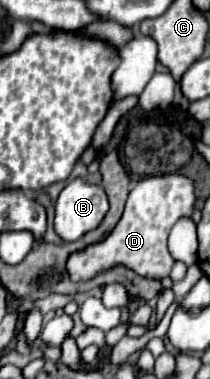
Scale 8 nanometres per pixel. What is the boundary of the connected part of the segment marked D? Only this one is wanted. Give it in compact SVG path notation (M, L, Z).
M154 175L144 177L130 191L124 213L106 239L86 245L80 251L72 251L66 261L66 271L72 281L90 281L96 275L124 265L144 279L164 279L170 275L174 257L170 255L166 241L174 223L182 217L192 217L194 211L194 181L180 175Z

